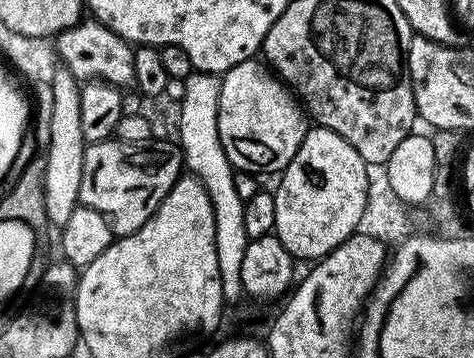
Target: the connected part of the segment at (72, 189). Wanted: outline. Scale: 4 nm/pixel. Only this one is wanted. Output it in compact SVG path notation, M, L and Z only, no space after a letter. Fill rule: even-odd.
M57 67L52 82L54 103L50 123L50 143L44 154L46 173L44 191L46 195L46 215L48 224L60 227L71 219L71 211L79 208L79 179L83 179L83 155L86 142L83 127L79 123L79 99L81 85L66 67Z

